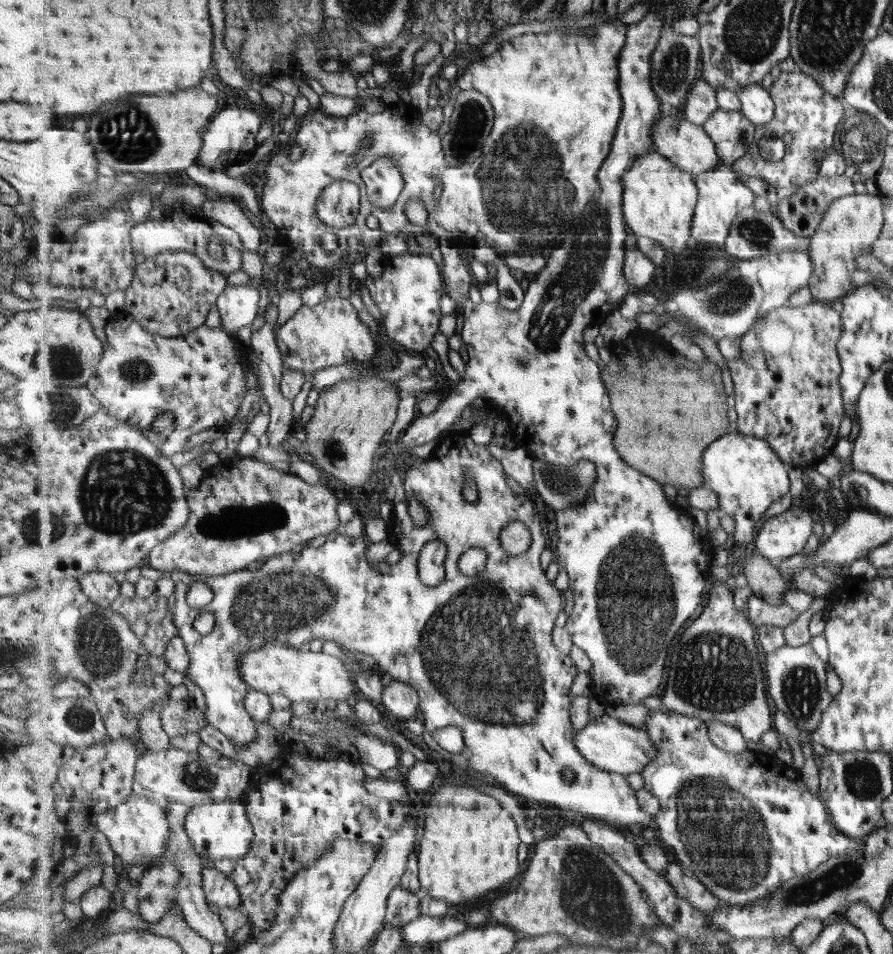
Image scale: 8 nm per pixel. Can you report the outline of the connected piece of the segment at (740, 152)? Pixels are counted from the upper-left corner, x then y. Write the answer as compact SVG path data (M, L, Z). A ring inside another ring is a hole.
M718 107L704 127L715 141L721 161L727 164L735 164L755 142L756 125L742 110L728 111Z

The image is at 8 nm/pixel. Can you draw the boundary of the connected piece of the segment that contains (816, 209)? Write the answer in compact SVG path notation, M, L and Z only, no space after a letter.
M835 175L833 178L819 178L815 182L803 185L793 195L779 199L775 215L783 221L785 228L793 231L798 237L812 237L817 226L825 219L825 212L834 200L849 196L855 192L855 184L851 177Z

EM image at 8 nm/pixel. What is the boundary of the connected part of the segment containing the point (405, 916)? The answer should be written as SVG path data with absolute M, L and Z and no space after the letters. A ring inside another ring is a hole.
M401 885L394 888L388 898L386 924L403 927L421 916L421 898L417 892L409 892Z

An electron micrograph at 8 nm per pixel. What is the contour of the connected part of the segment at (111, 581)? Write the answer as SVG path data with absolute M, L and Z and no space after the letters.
M87 572L79 580L83 585L80 591L87 593L94 604L109 608L119 596L119 582L112 573Z

